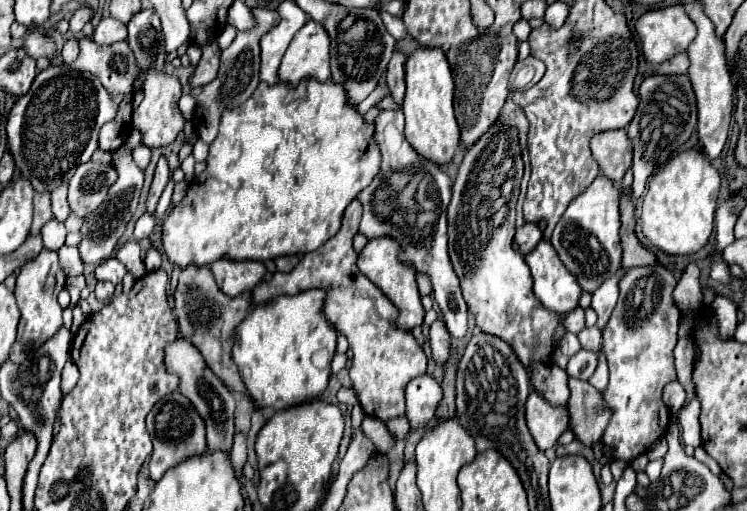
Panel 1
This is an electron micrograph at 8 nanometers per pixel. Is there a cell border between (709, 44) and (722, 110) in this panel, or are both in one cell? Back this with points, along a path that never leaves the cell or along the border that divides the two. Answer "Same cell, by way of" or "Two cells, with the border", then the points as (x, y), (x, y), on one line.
Same cell, by way of (714, 76)

